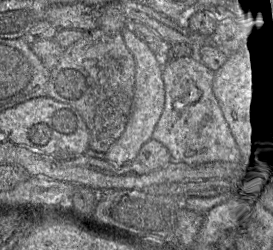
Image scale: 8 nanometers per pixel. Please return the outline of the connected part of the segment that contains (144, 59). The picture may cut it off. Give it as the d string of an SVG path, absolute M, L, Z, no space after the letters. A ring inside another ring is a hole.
M128 20L127 25L121 31L121 35L135 60L135 84L132 109L125 130L104 156L104 159L116 166L131 163L136 159L141 147L152 139L153 131L165 105L162 65L160 65L149 46L135 35Z

